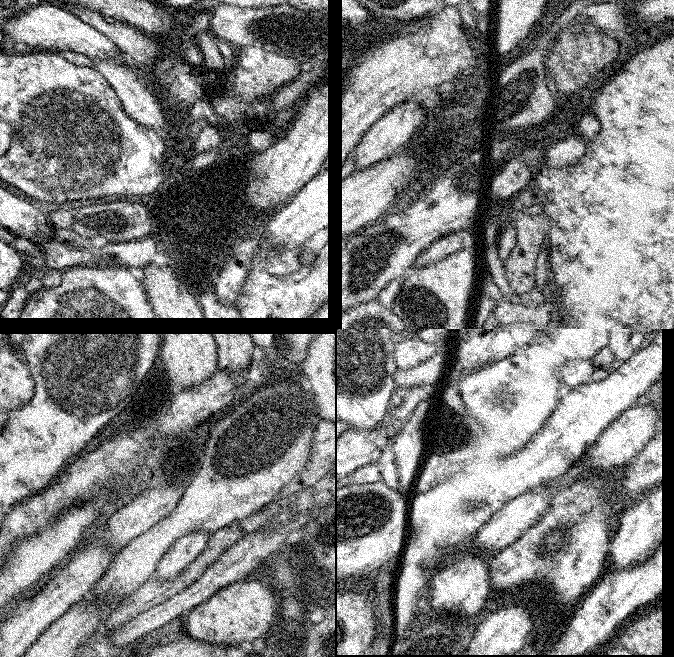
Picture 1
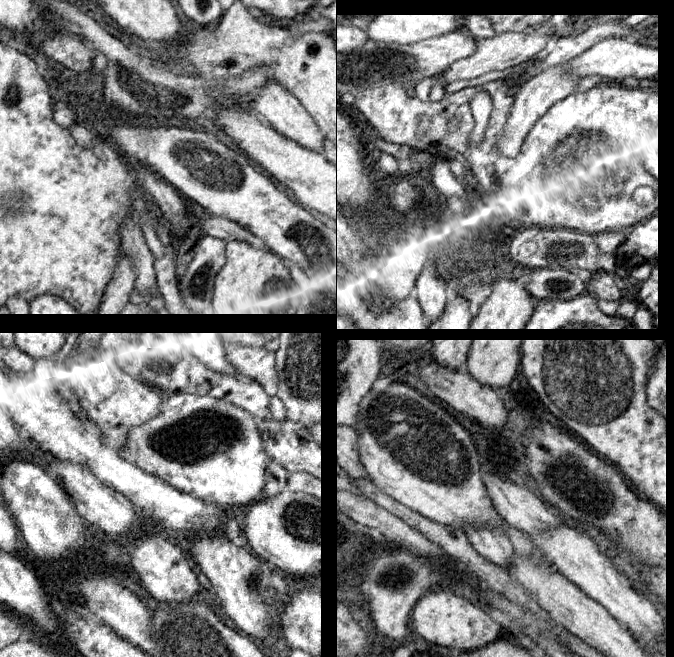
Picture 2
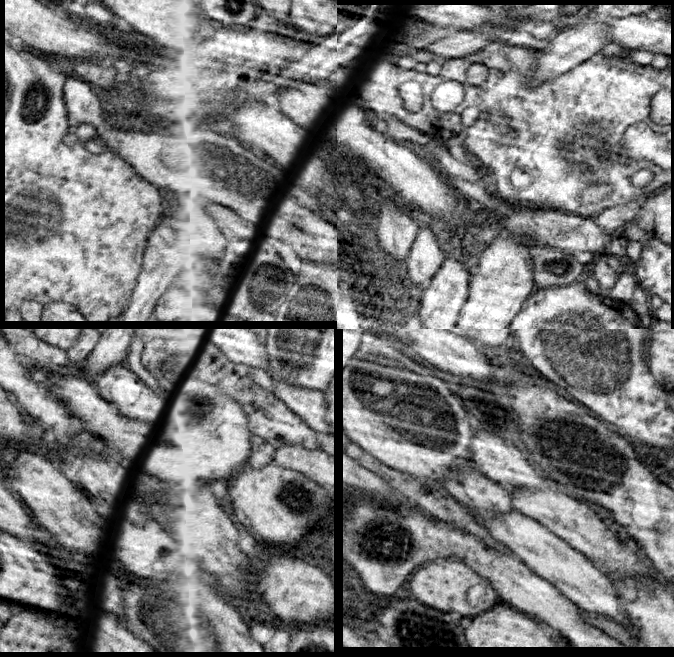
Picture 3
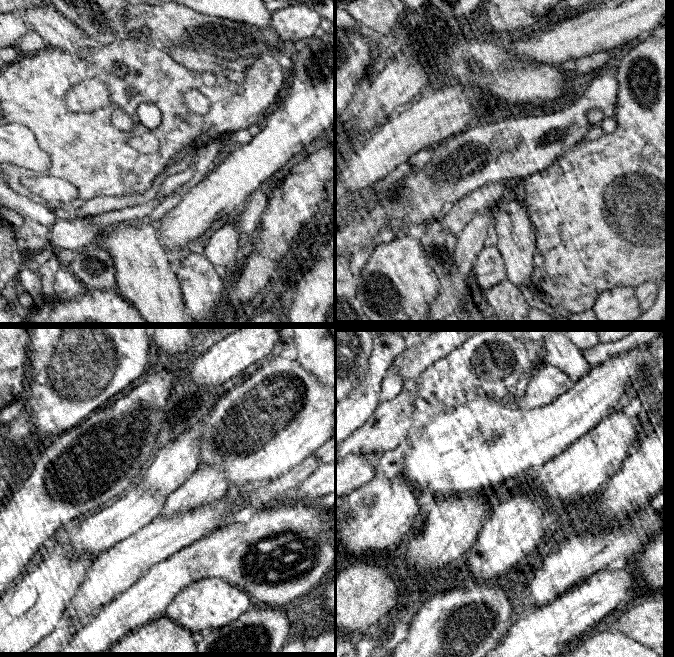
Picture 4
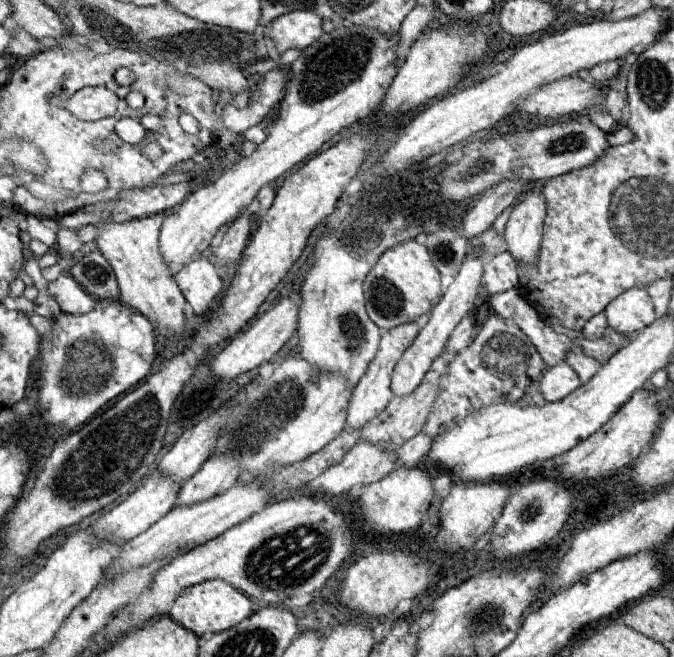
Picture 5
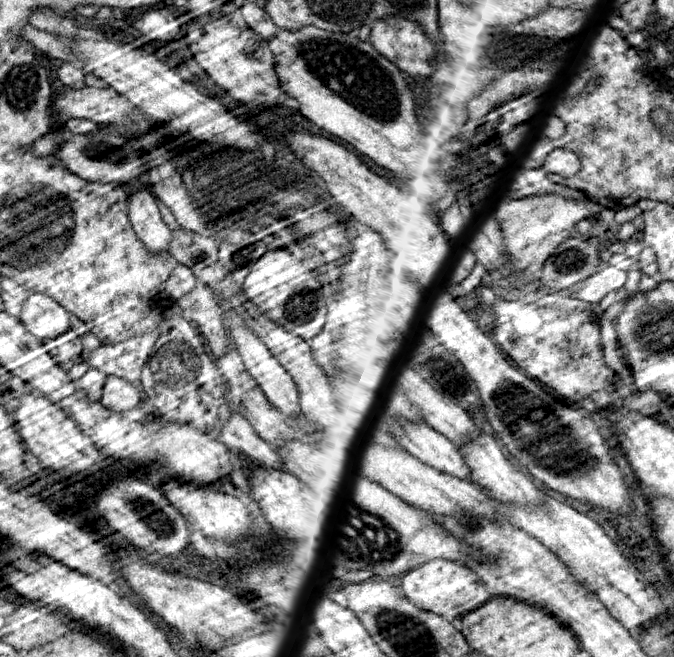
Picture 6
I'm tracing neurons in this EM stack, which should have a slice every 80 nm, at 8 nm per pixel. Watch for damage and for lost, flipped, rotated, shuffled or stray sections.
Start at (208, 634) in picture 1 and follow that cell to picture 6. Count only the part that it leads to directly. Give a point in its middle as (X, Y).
(447, 588)

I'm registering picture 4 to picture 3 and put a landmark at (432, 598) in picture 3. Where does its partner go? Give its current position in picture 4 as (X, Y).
(228, 616)

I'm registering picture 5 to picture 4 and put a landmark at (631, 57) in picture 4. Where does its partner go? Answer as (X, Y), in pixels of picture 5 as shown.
(641, 66)

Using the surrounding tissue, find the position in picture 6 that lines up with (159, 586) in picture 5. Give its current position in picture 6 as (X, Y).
(498, 571)

